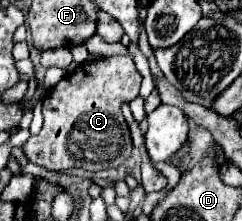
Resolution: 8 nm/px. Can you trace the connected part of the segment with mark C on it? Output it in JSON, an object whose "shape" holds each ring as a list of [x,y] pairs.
{"shape":[[[108,56],[98,62],[84,62],[74,72],[64,76],[44,98],[42,114],[44,126],[38,136],[30,136],[30,140],[22,146],[26,156],[46,166],[48,170],[68,170],[68,168],[84,168],[88,172],[100,172],[108,168],[120,168],[132,156],[132,136],[128,124],[120,112],[124,102],[130,102],[138,96],[142,76],[136,70],[136,64],[130,56]]]}

